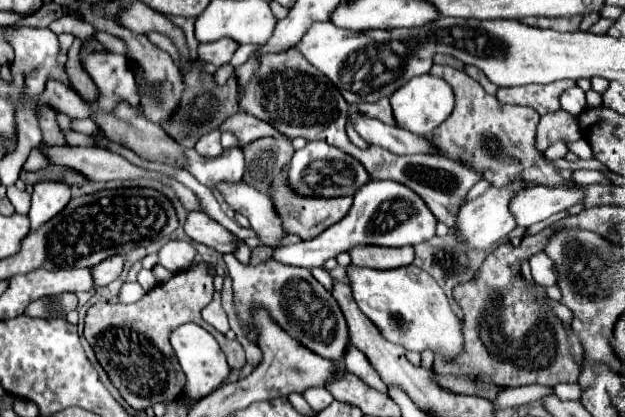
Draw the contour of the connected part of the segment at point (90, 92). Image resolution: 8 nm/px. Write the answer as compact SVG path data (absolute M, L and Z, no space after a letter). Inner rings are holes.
M74 39L68 51L68 60L66 62L66 69L68 71L66 73L68 73L70 87L82 97L84 103L92 105L92 103L96 103L100 99L100 89L96 87L96 83L94 83L90 75L80 65L80 47L82 47L82 41Z

